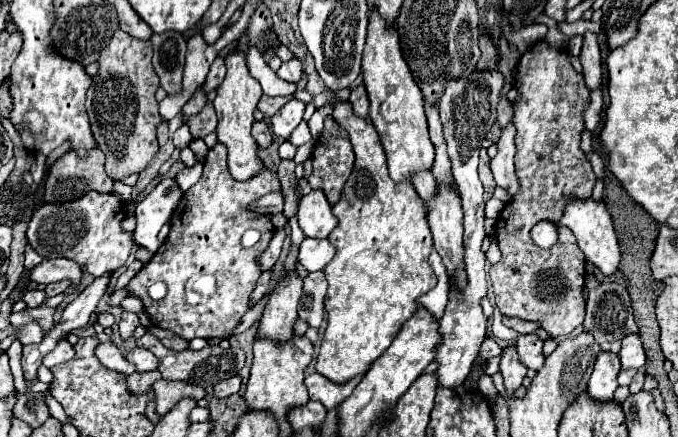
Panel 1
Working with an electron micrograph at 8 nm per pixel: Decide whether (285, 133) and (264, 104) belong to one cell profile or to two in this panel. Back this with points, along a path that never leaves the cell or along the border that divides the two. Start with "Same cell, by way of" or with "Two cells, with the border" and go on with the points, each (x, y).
Two cells, with the border (268, 120), (283, 105), (286, 105), (294, 98)

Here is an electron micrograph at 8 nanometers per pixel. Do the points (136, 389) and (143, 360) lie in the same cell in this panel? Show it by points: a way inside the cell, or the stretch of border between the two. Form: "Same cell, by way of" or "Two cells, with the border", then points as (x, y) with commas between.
Two cells, with the border (134, 372), (145, 374), (146, 372), (150, 373), (151, 371), (158, 370)

